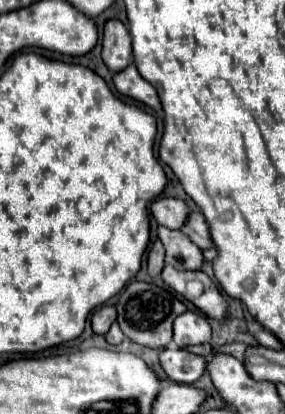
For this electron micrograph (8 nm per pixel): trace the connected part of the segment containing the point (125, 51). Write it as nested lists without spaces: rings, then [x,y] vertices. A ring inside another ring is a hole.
[[[108,19],[104,25],[102,39],[102,59],[112,73],[122,71],[132,59],[130,33],[120,19]]]

